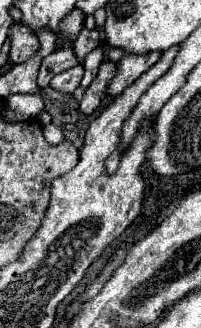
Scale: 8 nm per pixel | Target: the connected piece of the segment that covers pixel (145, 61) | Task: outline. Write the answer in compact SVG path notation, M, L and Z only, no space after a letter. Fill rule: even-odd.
M157 51L147 55L125 55L117 63L117 75L113 75L113 79L109 81L107 97L121 95L133 81L137 81L145 71L149 71L159 59L161 59L161 53Z

